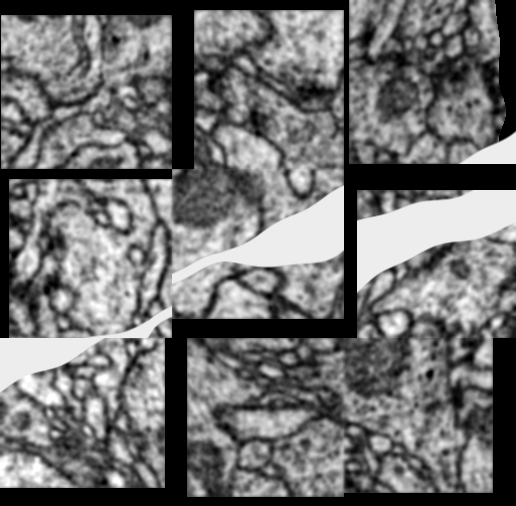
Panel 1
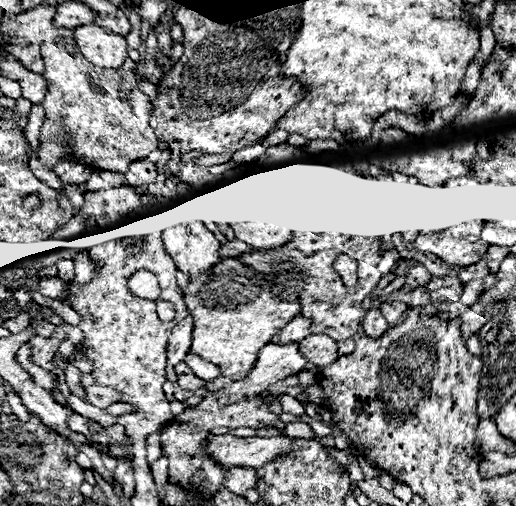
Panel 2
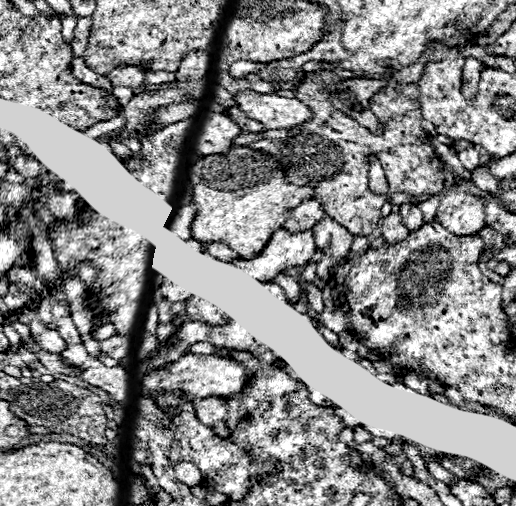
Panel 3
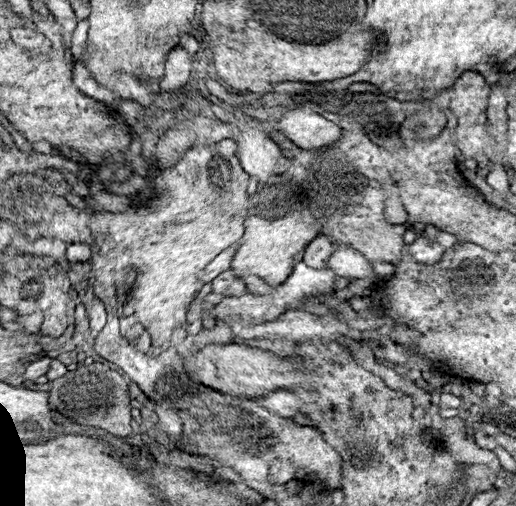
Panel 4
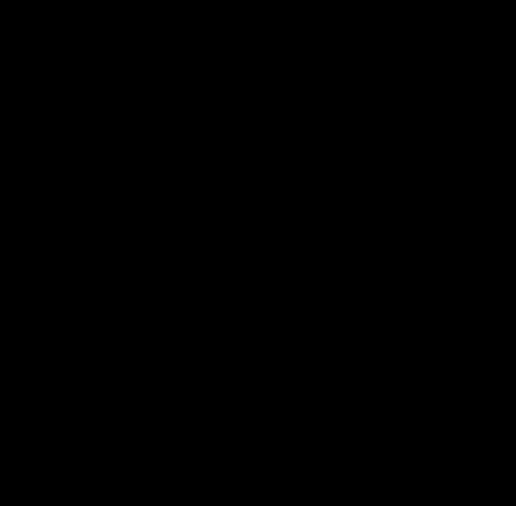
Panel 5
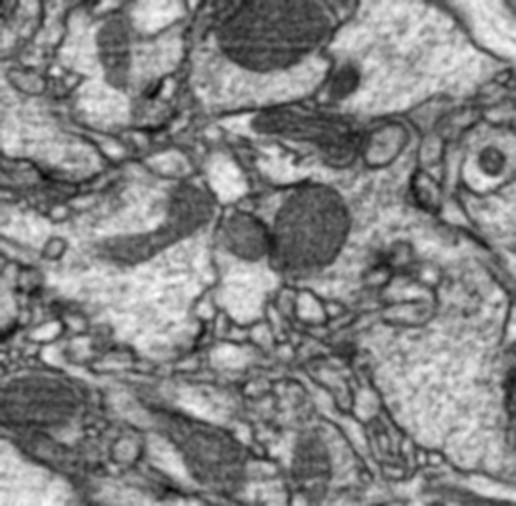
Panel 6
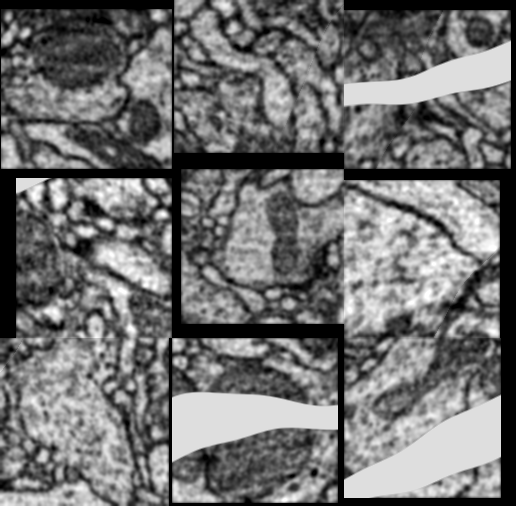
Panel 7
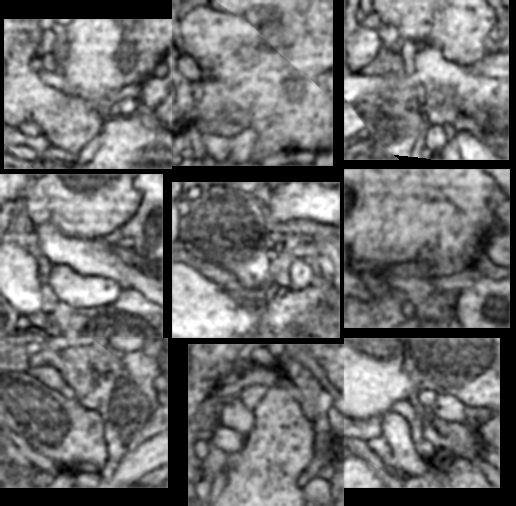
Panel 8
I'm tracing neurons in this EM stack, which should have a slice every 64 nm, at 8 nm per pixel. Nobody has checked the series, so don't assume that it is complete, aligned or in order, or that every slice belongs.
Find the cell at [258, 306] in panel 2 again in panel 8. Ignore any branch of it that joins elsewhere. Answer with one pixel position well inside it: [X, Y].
[364, 375]

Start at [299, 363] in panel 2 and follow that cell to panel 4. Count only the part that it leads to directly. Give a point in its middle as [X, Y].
[256, 308]

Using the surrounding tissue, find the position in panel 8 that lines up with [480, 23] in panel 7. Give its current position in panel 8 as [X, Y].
[497, 299]

